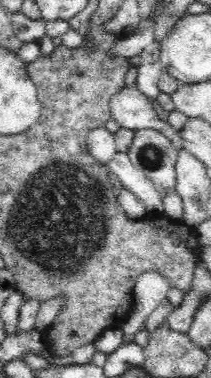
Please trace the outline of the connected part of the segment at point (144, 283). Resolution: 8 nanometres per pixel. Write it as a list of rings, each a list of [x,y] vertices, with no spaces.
[[[155,270],[143,272],[133,284],[134,303],[132,309],[120,326],[123,333],[123,343],[130,344],[135,340],[141,326],[145,325],[148,316],[167,298],[172,286],[160,272]]]

